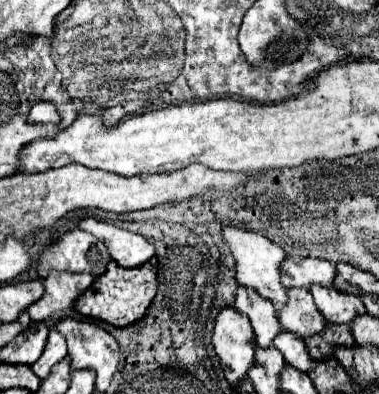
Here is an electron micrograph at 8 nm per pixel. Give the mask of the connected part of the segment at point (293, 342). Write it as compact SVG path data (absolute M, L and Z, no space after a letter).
M283 330L283 334L279 334L279 338L275 338L275 348L283 354L285 362L291 364L293 368L309 374L315 366L315 362L311 360L305 342L299 342L299 338L295 338L293 334L287 334Z

